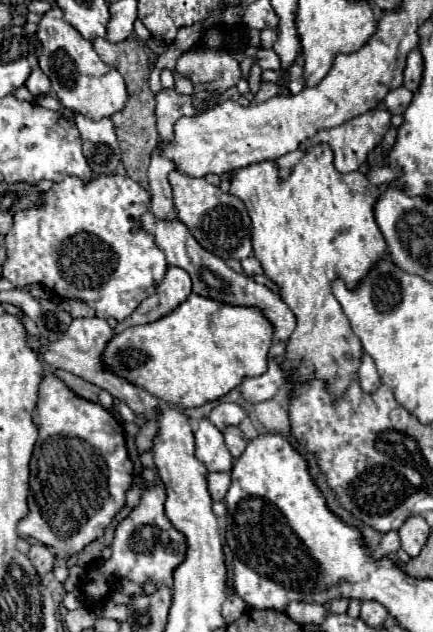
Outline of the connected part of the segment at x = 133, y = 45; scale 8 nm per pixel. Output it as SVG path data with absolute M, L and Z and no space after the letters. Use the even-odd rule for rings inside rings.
M93 39L93 47L103 59L103 63L109 65L111 69L119 69L119 73L125 79L127 95L129 95L127 105L119 113L115 113L111 119L117 127L117 135L121 141L121 161L127 175L139 185L143 185L143 189L149 191L147 167L149 167L151 151L157 147L157 129L155 129L155 113L153 113L155 95L149 89L149 69L151 69L149 55L145 53L145 45L135 39L127 39L121 43L109 43L107 39Z

